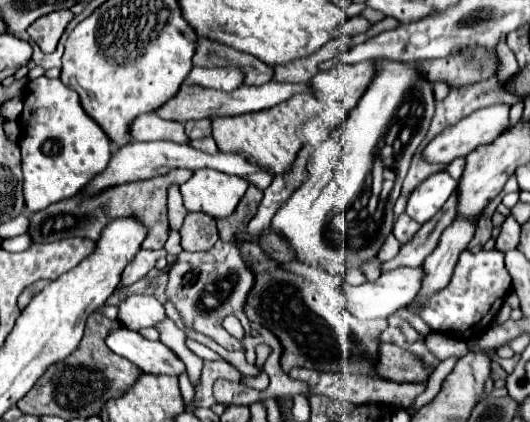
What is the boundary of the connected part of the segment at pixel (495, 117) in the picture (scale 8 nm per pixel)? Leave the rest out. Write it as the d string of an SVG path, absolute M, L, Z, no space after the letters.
M495 104L495 106L489 106L489 108L477 110L477 112L469 114L467 118L459 120L457 124L445 128L439 136L435 136L425 146L425 150L421 152L421 156L429 164L449 164L449 162L453 162L459 156L471 154L475 148L479 148L483 144L491 144L497 136L503 134L503 130L505 130L507 124L509 124L509 106L505 106L505 104Z

